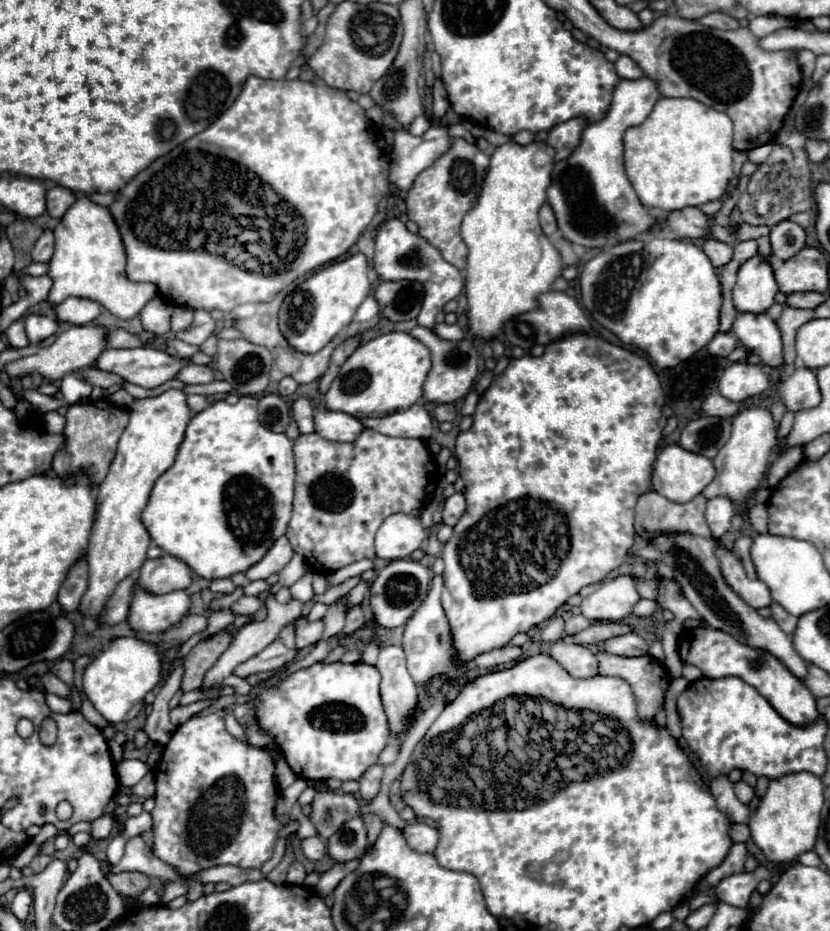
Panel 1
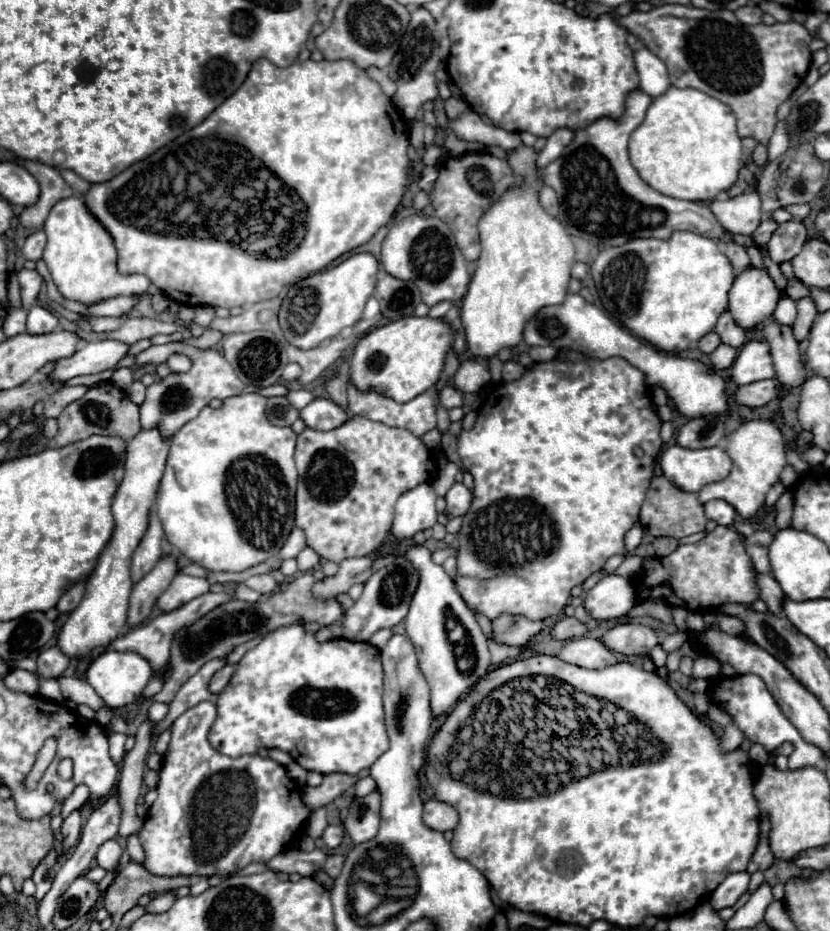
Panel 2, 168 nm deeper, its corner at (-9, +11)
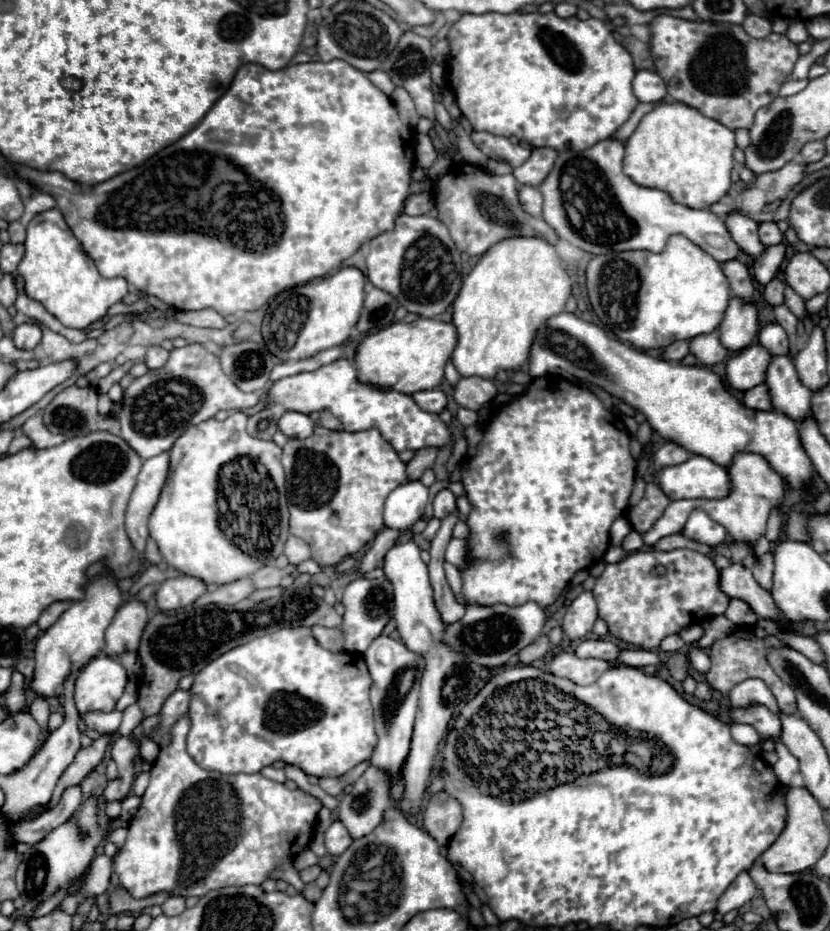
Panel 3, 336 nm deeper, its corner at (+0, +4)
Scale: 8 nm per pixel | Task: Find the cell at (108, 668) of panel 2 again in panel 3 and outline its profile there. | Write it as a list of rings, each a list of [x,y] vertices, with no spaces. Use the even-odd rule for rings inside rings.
[[[104,654],[96,656],[94,660],[90,660],[90,664],[86,664],[76,680],[74,698],[78,712],[112,712],[118,698],[124,694],[126,684],[128,672],[118,660]]]

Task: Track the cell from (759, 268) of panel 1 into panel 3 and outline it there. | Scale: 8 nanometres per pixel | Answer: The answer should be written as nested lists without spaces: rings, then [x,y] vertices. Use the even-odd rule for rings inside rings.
[[[732,296],[724,312],[724,320],[718,328],[720,328],[720,340],[730,352],[746,348],[756,338],[760,328],[756,304]]]

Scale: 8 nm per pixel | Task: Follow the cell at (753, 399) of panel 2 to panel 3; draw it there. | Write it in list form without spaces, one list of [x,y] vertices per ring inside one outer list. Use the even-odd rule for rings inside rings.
[[[760,384],[760,386],[754,386],[754,388],[746,390],[742,402],[744,402],[748,408],[756,408],[756,410],[770,410],[770,408],[772,408],[766,384]]]

